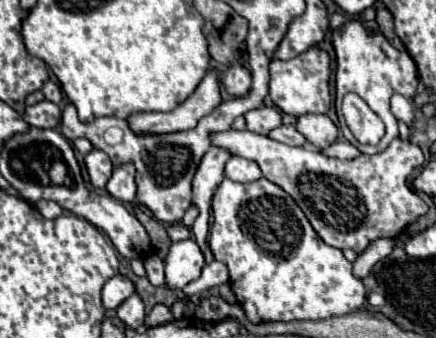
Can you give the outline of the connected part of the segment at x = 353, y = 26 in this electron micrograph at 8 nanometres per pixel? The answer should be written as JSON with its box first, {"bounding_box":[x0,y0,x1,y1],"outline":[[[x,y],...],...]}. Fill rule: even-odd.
{"bounding_box":[332,19,418,155],"outline":[[[348,19],[342,27],[334,29],[332,45],[336,51],[336,111],[338,111],[338,119],[340,119],[340,129],[342,129],[344,137],[354,147],[358,147],[362,153],[368,153],[368,155],[382,153],[390,145],[390,141],[398,137],[398,121],[390,111],[390,97],[392,97],[392,93],[400,93],[408,99],[414,99],[416,87],[418,87],[416,65],[408,53],[394,49],[380,31],[366,27],[360,19]],[[346,93],[360,95],[368,103],[368,107],[386,123],[386,139],[382,141],[382,145],[376,145],[376,147],[362,145],[352,135],[352,131],[348,129],[348,125],[342,117],[342,111],[340,111],[342,97]]]}

